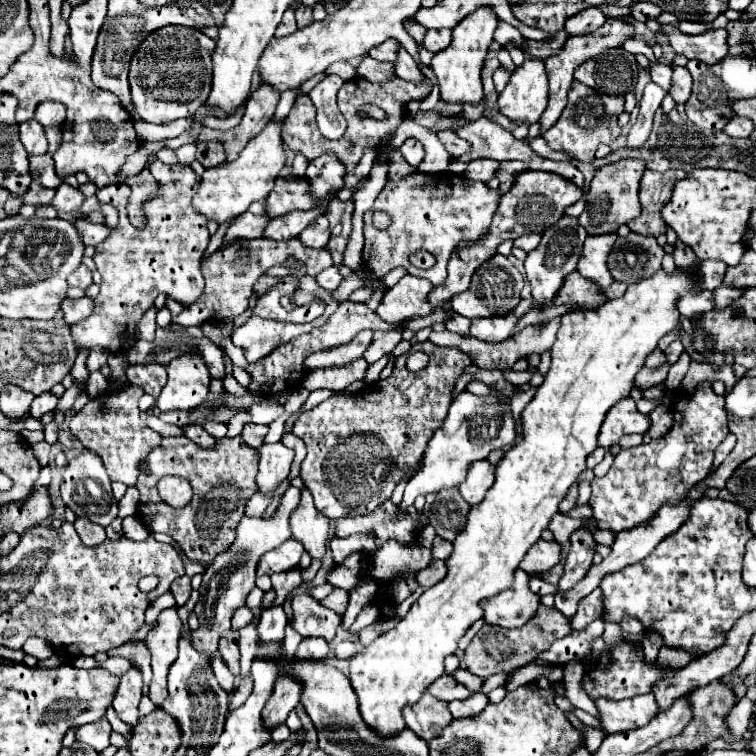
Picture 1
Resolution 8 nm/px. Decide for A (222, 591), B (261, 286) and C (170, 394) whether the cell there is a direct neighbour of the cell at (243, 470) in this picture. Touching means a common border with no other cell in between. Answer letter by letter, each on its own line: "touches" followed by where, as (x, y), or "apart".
A: touches (232, 543)
B: apart
C: apart

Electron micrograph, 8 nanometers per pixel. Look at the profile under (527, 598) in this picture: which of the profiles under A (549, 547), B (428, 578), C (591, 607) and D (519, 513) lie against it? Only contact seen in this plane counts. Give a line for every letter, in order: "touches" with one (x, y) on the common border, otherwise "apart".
A: touches (523, 570)
B: apart
C: apart
D: touches (496, 594)

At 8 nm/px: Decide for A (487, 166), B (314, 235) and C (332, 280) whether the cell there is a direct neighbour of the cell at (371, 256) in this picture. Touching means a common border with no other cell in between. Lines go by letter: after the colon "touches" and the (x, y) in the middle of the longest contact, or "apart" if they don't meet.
A: touches (473, 179)
B: apart
C: apart

